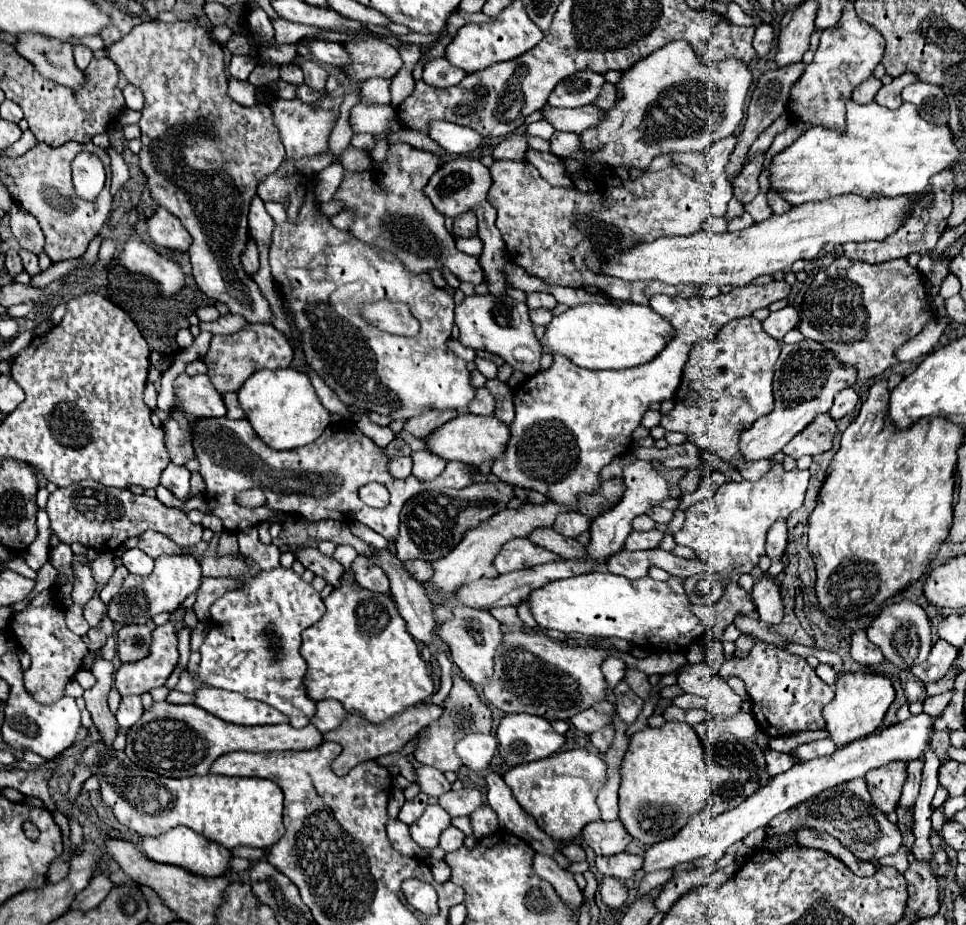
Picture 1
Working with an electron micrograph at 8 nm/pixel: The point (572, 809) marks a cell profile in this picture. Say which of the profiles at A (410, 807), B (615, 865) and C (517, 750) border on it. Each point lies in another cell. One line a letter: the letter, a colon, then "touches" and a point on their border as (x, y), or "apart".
A: apart
B: apart
C: touches (535, 760)

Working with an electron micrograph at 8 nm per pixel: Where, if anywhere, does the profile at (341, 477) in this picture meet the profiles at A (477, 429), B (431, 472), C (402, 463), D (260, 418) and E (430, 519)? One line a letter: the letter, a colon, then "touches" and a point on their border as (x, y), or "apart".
A: touches (460, 461)
B: touches (431, 479)
C: touches (393, 475)
D: touches (276, 448)
E: touches (421, 491)

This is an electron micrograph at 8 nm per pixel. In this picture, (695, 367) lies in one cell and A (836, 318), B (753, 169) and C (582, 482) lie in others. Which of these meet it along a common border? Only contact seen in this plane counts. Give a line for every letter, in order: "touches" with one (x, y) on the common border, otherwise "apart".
A: apart
B: apart
C: touches (700, 340)

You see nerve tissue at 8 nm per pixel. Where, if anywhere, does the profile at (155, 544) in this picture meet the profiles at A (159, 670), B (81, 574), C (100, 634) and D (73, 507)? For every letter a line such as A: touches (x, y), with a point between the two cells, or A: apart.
A: apart
B: apart
C: apart
D: touches (157, 532)

